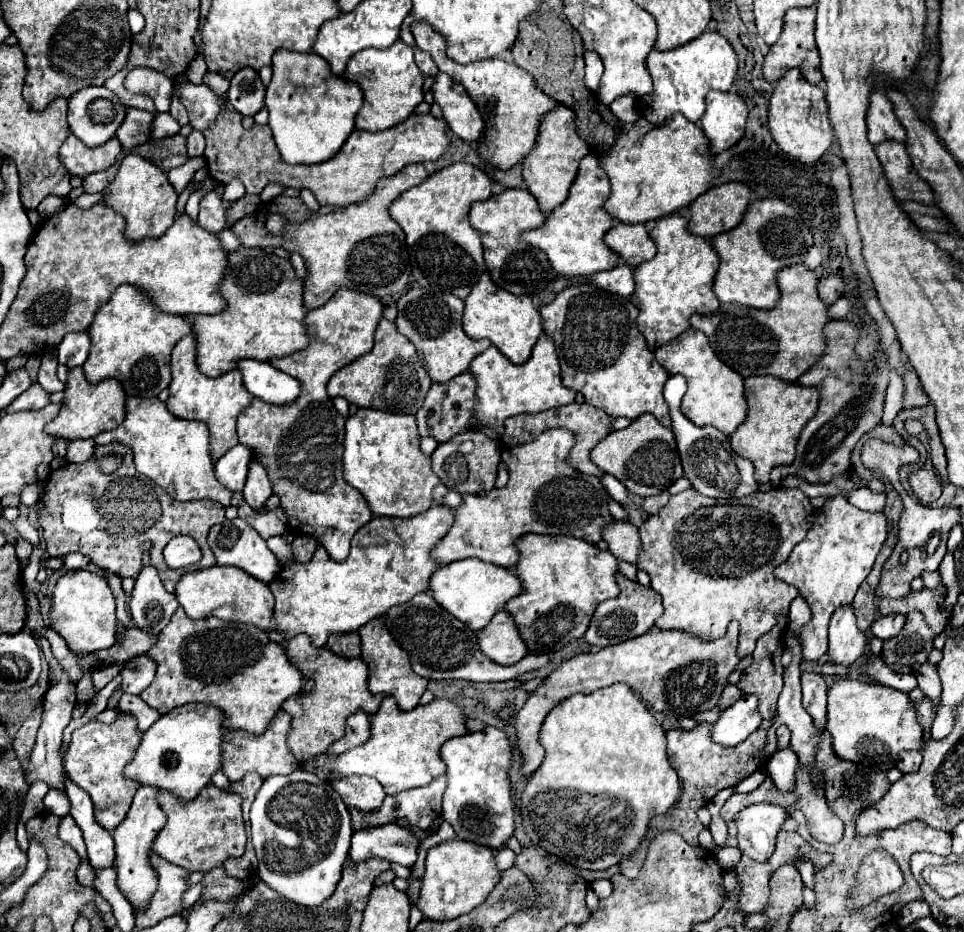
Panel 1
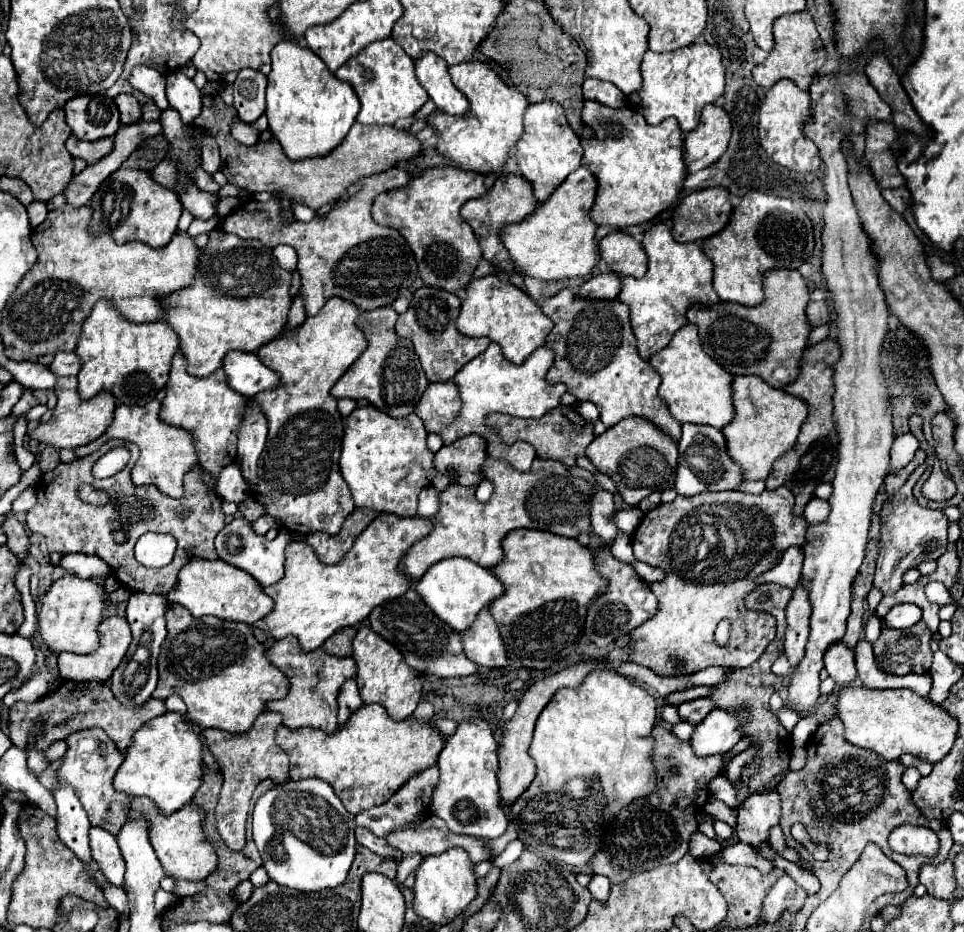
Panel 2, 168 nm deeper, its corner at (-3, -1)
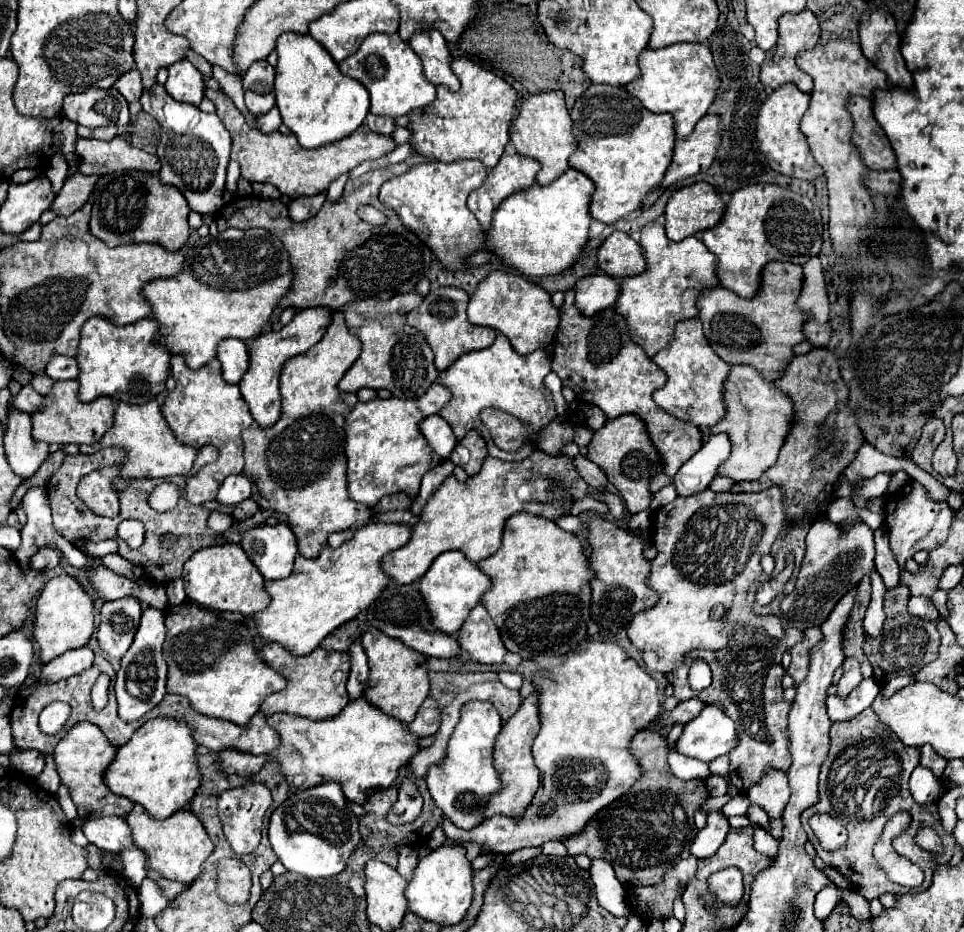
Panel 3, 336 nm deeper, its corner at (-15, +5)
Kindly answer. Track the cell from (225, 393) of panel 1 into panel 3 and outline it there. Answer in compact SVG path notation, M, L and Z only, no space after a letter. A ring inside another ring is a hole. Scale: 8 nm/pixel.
M173 354L173 356L171 356L171 374L173 374L177 386L175 386L175 390L169 392L167 398L165 398L163 416L165 416L165 420L169 422L173 434L175 434L181 442L185 442L185 444L189 444L189 446L201 448L201 446L211 444L211 446L215 446L215 448L219 450L219 460L217 460L215 464L207 464L203 470L199 470L193 478L187 480L187 500L191 500L191 504L209 502L209 500L215 500L219 486L223 484L223 480L225 480L229 474L241 474L241 472L243 472L245 462L243 462L243 440L241 440L241 432L243 432L245 428L249 428L249 426L253 424L253 420L251 420L251 414L247 412L247 404L245 404L245 400L243 400L243 396L241 396L239 386L231 386L231 384L227 384L227 382L223 380L219 360L213 360L213 362L209 362L207 366L203 366L199 372L193 372L193 370L185 364L185 358L183 358L183 356Z

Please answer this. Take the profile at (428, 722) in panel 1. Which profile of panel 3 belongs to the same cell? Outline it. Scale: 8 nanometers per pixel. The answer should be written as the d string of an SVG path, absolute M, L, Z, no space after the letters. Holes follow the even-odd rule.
M365 698L351 700L343 712L329 720L311 720L295 714L273 714L269 724L279 732L281 746L267 756L251 756L235 750L217 752L219 764L227 774L253 774L267 758L275 758L289 782L291 792L309 788L323 780L339 780L347 800L365 804L369 794L387 790L397 780L399 768L405 766L419 750L419 736L415 736L403 722L391 718L379 708L371 708Z

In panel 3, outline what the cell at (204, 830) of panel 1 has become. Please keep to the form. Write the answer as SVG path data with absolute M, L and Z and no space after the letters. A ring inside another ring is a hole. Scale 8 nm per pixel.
M135 804L133 812L127 816L127 824L133 830L135 844L149 854L149 868L161 872L163 878L169 880L191 884L191 880L201 874L203 862L215 850L215 844L209 838L205 826L191 810L179 810L165 820L157 820L141 804Z

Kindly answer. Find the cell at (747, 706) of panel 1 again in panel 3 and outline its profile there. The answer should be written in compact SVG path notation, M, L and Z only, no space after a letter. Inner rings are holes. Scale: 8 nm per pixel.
M705 706L703 712L685 726L675 750L711 762L713 758L731 752L737 744L739 736L735 722L719 706Z

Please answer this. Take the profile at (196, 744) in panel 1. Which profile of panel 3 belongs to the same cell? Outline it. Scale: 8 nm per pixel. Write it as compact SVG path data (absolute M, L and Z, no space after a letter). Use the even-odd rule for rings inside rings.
M153 718L145 722L135 736L119 748L113 764L105 772L105 784L119 796L127 796L137 804L147 806L155 818L167 818L181 808L187 808L201 784L201 770L195 754L197 742L183 720Z

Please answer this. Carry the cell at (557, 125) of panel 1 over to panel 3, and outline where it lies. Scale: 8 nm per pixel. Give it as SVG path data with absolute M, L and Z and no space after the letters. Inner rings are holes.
M549 90L537 96L529 96L519 106L519 114L511 126L511 138L519 154L539 160L541 164L541 172L537 174L539 184L551 184L561 174L565 174L571 168L569 158L577 150L577 138L573 136L573 120L565 108L563 92Z

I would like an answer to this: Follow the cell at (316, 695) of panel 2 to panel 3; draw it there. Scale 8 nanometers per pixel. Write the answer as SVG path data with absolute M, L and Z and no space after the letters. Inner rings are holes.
M271 642L263 646L259 656L269 666L277 666L277 670L287 678L287 690L271 694L261 704L261 710L265 716L277 714L277 712L289 712L289 714L315 718L315 720L327 720L327 718L335 718L349 704L345 682L351 670L351 658L347 652L317 648L307 656L293 656L287 648Z

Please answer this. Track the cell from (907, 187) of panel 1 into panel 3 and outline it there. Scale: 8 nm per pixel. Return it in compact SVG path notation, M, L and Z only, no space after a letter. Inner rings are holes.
M855 96L855 100L849 104L849 110L855 122L853 144L861 148L863 162L869 166L869 170L895 170L895 152L873 116L873 102L869 98Z

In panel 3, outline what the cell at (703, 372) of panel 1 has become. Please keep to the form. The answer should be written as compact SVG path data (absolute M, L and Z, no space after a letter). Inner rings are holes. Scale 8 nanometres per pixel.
M699 318L679 322L675 328L673 344L663 352L655 354L653 362L661 366L667 374L667 384L653 394L653 400L663 410L677 416L679 420L695 424L697 428L711 428L713 424L723 420L723 382L727 380L731 366L713 352L703 336L703 326Z

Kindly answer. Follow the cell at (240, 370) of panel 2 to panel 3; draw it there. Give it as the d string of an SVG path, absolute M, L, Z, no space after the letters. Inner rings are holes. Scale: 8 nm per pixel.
M229 338L217 348L217 360L223 366L223 378L229 384L239 384L249 368L249 348L243 340Z

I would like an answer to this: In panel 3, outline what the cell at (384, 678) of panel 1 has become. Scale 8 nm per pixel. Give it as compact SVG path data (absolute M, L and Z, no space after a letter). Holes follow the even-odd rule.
M375 628L361 636L361 644L369 660L369 688L365 692L365 700L385 714L399 718L403 724L411 724L419 706L429 696L429 670L425 656L411 652L411 648L407 648L401 640L395 640Z

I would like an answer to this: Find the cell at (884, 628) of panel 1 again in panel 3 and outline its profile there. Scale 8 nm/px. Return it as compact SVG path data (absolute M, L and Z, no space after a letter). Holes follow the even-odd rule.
M911 596L907 602L907 612L911 616L925 618L925 620L937 620L939 618L939 610L931 602L931 598L925 598L925 596Z

